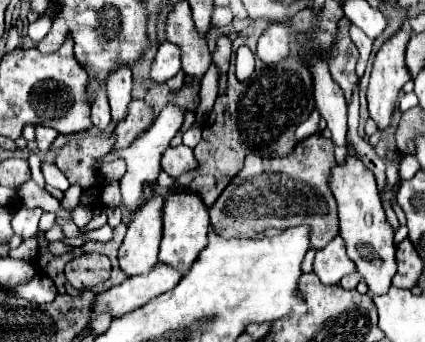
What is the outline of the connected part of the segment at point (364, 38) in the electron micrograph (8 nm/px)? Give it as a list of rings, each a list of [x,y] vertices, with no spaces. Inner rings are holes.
[[[350,25],[350,39],[352,39],[352,43],[358,47],[358,51],[360,51],[356,73],[358,73],[358,77],[362,77],[364,67],[366,67],[366,61],[368,61],[370,51],[372,51],[372,39],[370,39],[362,29],[358,29],[356,25]]]

